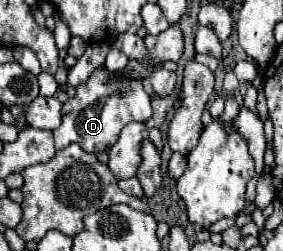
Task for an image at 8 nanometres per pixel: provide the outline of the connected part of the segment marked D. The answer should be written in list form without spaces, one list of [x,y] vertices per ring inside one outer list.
[[[100,67],[94,75],[86,81],[86,85],[76,87],[76,95],[62,105],[62,125],[54,129],[56,149],[64,149],[70,143],[78,143],[88,153],[102,153],[108,151],[120,131],[134,121],[146,121],[152,115],[150,97],[142,87],[142,81],[136,79],[120,79],[116,73]]]

